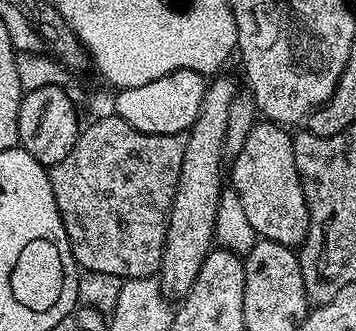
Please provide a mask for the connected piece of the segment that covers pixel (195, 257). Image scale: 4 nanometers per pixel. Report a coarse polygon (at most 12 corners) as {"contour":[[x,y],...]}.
{"contour":[[214,77],[188,131],[157,273],[188,294],[215,240],[234,82]]}

